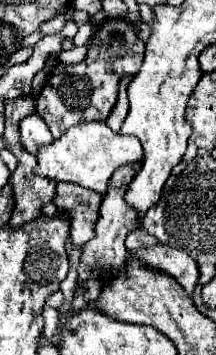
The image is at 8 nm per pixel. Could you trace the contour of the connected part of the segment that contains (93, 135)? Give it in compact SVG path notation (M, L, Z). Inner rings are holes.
M88 121L68 129L62 137L42 147L37 156L38 164L34 168L34 173L54 181L76 183L104 195L112 173L120 165L138 163L140 159L142 145L136 137L114 133L106 123Z

